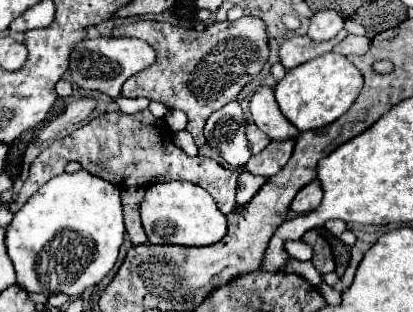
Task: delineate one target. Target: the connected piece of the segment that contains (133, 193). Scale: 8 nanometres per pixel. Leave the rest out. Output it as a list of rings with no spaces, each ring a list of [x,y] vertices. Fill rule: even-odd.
[[[132,187],[132,189],[124,189],[122,191],[124,223],[126,223],[126,231],[130,235],[130,241],[134,245],[148,243],[148,237],[146,237],[142,221],[140,221],[140,203],[142,203],[142,197],[144,197],[144,189],[142,187]]]

